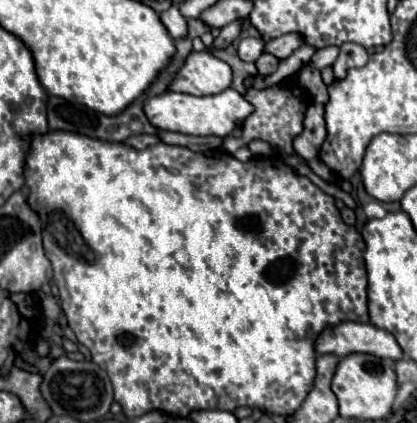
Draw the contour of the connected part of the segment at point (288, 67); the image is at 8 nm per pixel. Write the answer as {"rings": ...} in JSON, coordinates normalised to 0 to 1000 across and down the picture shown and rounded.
{"rings":[[[727,106],[722,116],[712,116],[712,125],[693,130],[693,135],[679,139],[679,144],[669,144],[669,158],[664,158],[659,173],[650,173],[650,177],[640,177],[640,182],[616,177],[607,206],[626,210],[626,206],[640,206],[640,201],[655,201],[655,196],[674,196],[679,182],[693,182],[693,177],[703,177],[707,168],[727,163],[727,158],[741,149],[741,139],[751,135],[755,121],[760,121],[760,116],[755,116],[751,106]]]}

